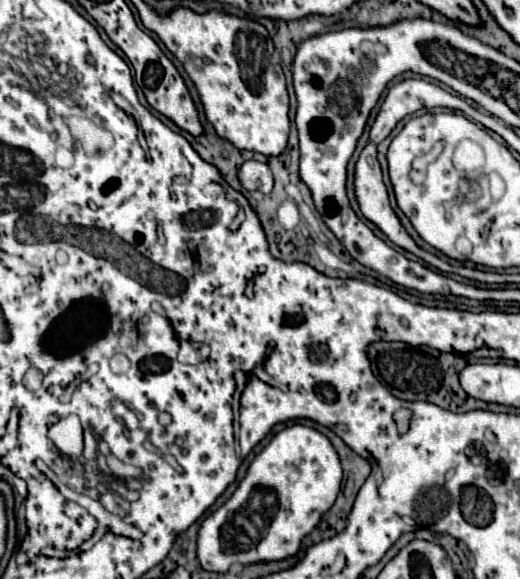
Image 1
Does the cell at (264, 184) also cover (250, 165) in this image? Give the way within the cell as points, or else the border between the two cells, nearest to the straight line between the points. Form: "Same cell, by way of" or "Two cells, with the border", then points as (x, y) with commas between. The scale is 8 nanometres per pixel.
Same cell, by way of (264, 175)

